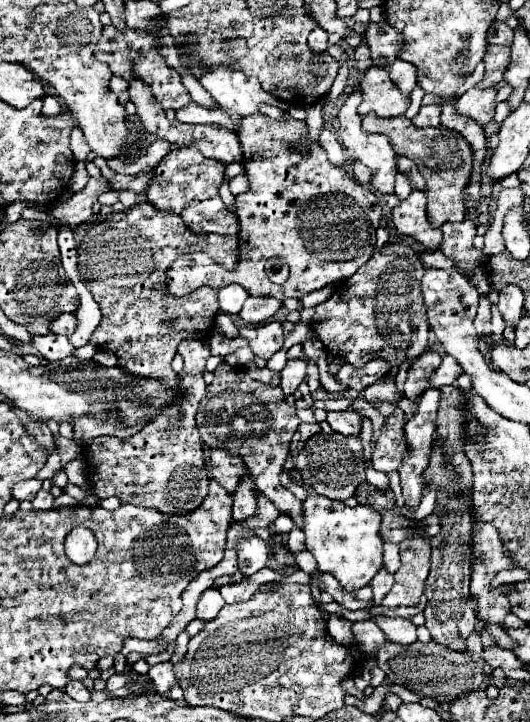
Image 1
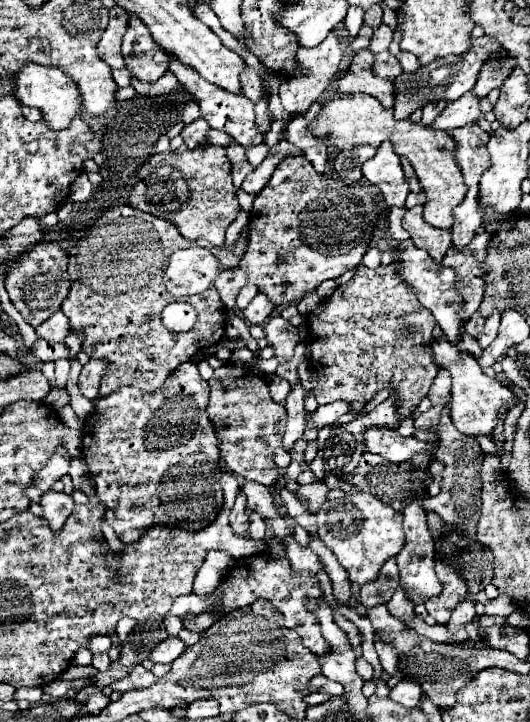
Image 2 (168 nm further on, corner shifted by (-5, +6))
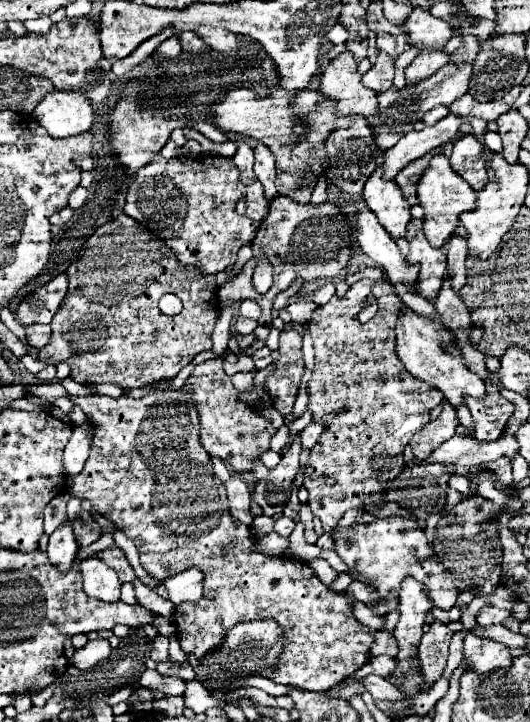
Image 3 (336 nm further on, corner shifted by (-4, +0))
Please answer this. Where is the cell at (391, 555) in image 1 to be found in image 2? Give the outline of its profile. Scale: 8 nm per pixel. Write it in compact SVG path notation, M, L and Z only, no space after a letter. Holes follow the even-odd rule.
M391 558L387 560L387 564L383 564L379 576L361 588L361 604L365 608L385 604L393 596L395 588L399 588L399 572L395 558Z

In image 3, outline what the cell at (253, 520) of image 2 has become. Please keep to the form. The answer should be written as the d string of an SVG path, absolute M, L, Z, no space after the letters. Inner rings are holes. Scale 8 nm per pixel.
M190 568L180 572L164 582L168 590L168 599L174 604L183 603L184 600L198 600L202 597L204 574L198 568Z

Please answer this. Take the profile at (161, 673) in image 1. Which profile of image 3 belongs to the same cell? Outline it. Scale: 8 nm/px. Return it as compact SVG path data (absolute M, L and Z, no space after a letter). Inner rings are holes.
M158 634L152 642L152 652L150 652L150 658L154 662L168 662L168 638Z

